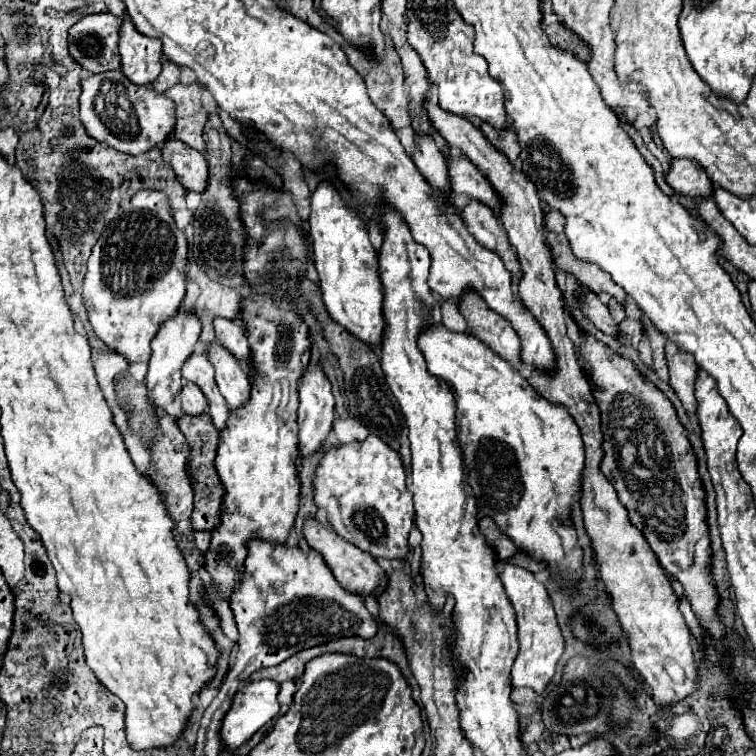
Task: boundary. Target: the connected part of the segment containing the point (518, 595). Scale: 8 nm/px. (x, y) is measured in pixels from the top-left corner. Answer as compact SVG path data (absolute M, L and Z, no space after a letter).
M507 563L501 573L501 581L505 585L511 605L515 607L517 625L519 625L519 631L517 631L519 655L511 669L511 683L513 683L513 687L531 687L533 691L537 691L541 695L545 691L545 685L551 681L551 677L555 673L557 659L563 653L563 635L559 631L557 619L555 619L553 603L547 595L545 585L541 581L537 581L535 575L527 569Z

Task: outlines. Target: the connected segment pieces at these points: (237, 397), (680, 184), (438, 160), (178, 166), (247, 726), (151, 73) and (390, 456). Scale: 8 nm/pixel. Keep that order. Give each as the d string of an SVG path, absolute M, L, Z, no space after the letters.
M217 341L207 343L207 357L215 369L215 381L219 385L221 395L227 401L229 409L237 409L243 403L247 403L249 399L249 391L251 391L251 381L247 379L247 373L243 371L245 367L231 355L225 351L223 345L219 345Z
M673 159L665 173L665 181L687 197L707 197L713 189L707 173L693 159Z
M415 133L415 151L413 151L411 159L415 161L417 169L427 177L427 181L433 185L435 193L441 193L441 191L451 193L445 157L429 135Z
M169 137L165 141L165 145L161 147L163 159L167 165L171 165L177 173L179 183L187 189L187 191L205 191L207 187L207 161L205 157L191 149L189 145L181 143L175 137Z
M273 679L247 681L239 687L231 711L223 719L221 739L229 749L237 749L251 739L267 721L279 713L279 683Z
M123 17L121 27L121 73L135 85L149 85L161 73L161 41L141 35L131 19Z
M377 435L331 447L313 475L317 507L325 511L331 527L359 549L383 559L405 559L407 537L413 527L413 495L405 483L401 457Z

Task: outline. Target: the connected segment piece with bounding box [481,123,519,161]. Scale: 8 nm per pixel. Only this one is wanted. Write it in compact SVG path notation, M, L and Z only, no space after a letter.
M481 123L481 131L483 135L505 155L511 157L517 157L517 151L519 151L519 145L517 145L517 139L515 139L515 131L507 127L507 131L495 131L495 127L487 125L487 123Z

